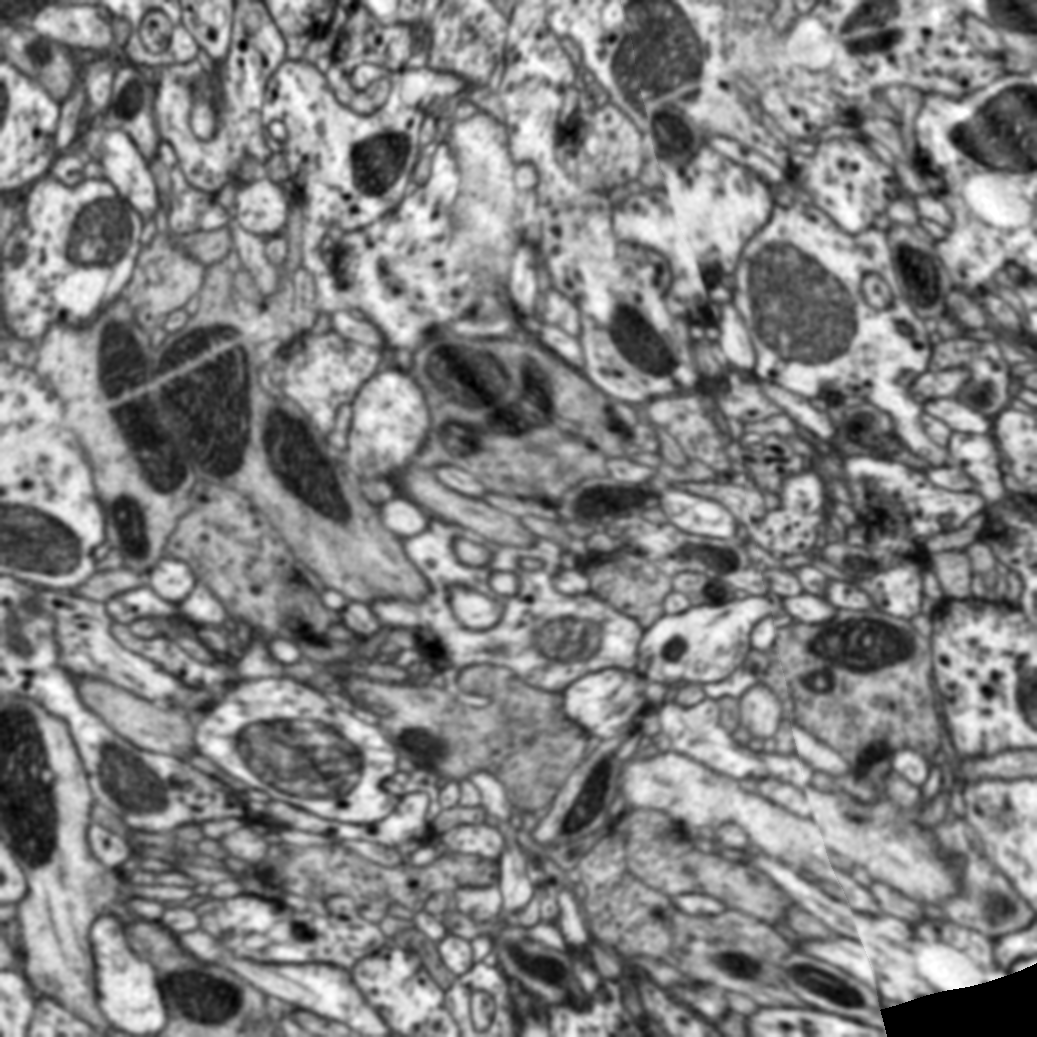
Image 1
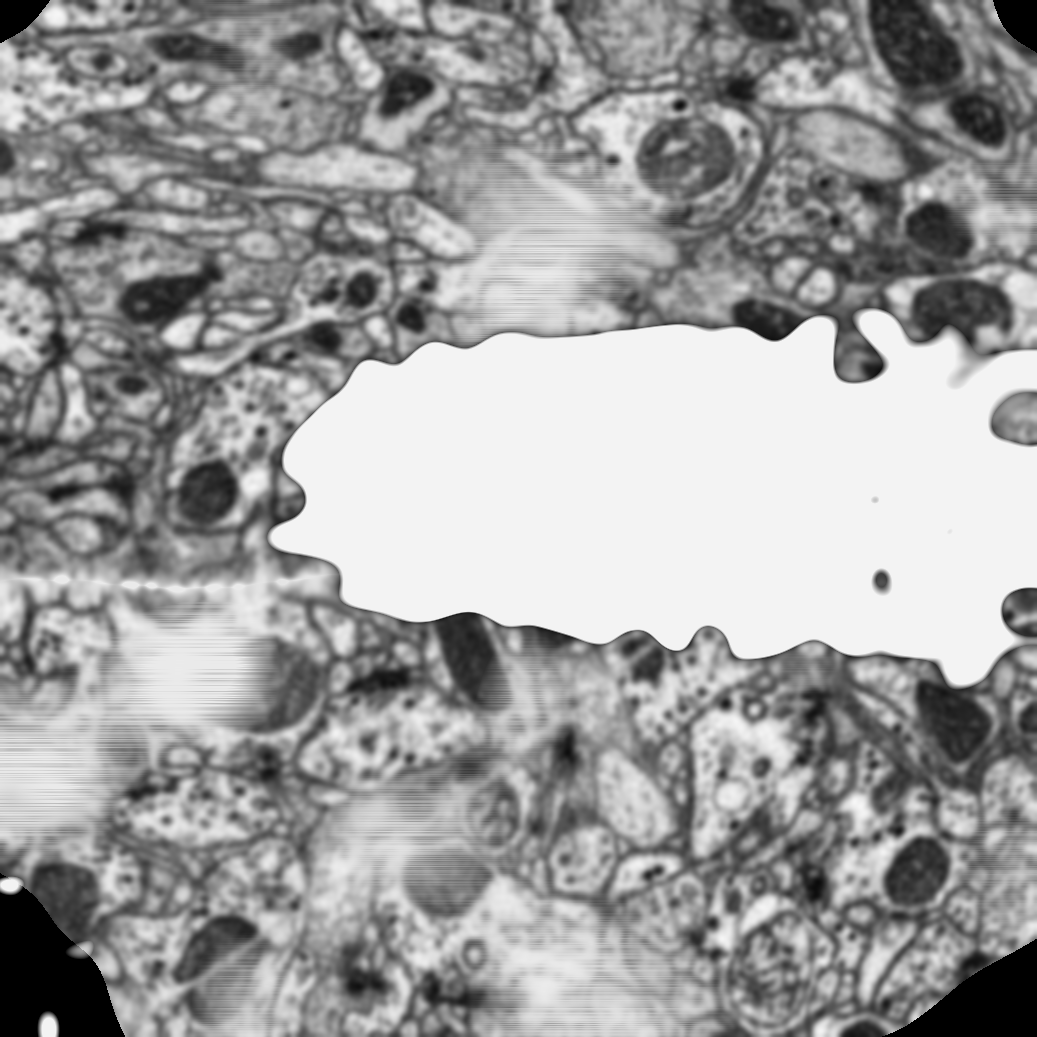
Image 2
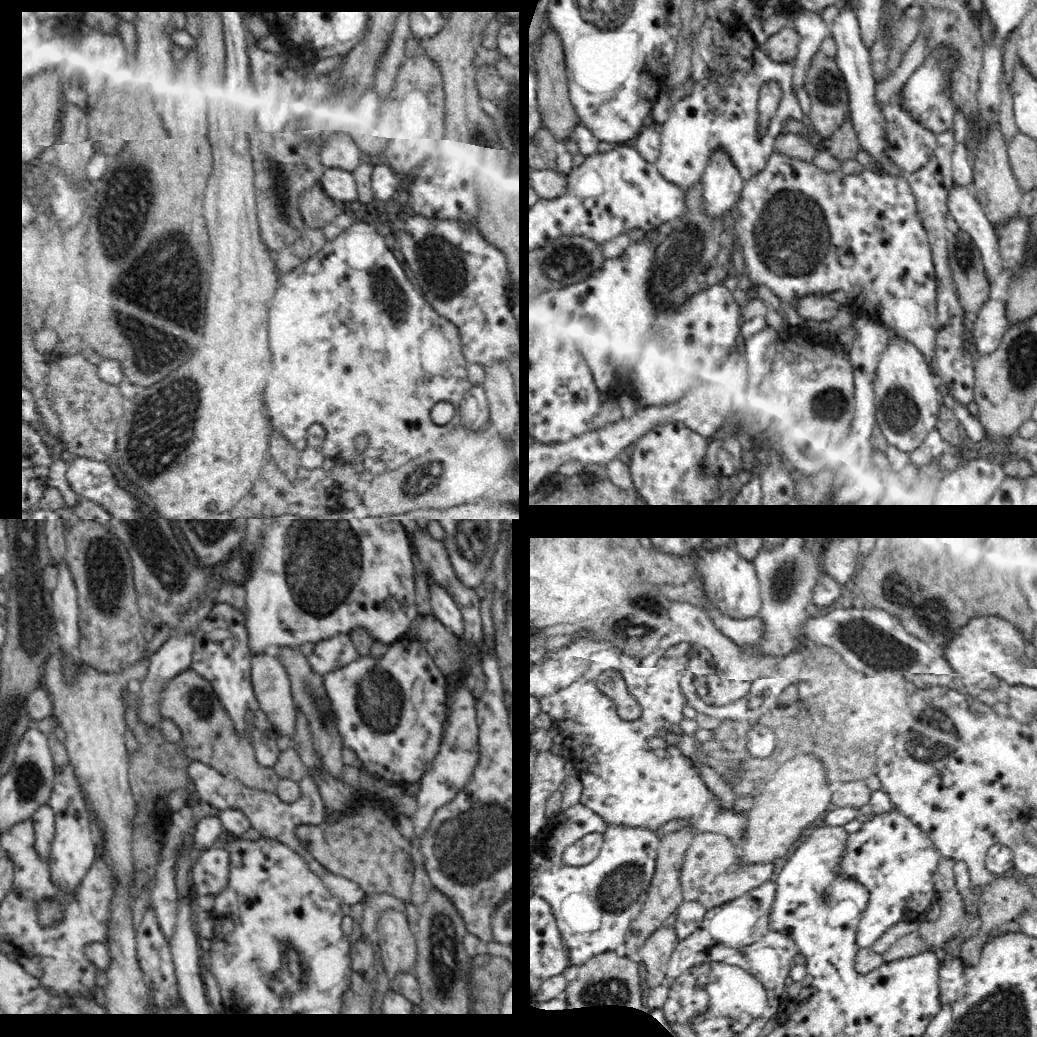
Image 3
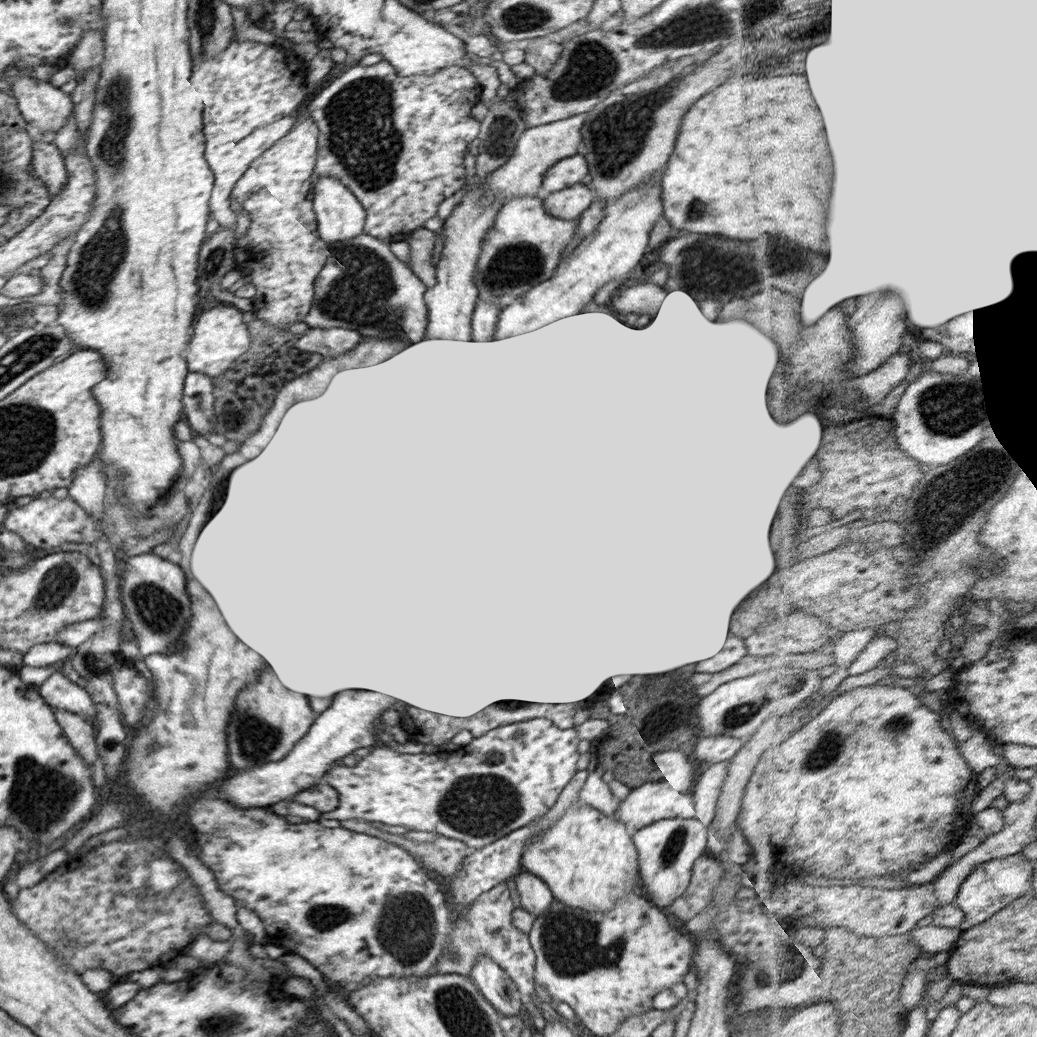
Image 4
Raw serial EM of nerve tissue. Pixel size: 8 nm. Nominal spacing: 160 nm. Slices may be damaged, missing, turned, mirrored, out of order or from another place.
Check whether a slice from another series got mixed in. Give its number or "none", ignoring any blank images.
4

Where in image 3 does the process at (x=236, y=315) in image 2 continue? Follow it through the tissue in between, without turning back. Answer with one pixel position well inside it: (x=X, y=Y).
(x=964, y=208)

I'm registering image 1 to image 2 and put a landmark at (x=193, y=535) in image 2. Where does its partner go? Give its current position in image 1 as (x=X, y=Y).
(x=834, y=452)

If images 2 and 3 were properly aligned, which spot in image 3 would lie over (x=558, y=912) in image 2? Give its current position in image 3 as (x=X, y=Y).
(x=681, y=773)

